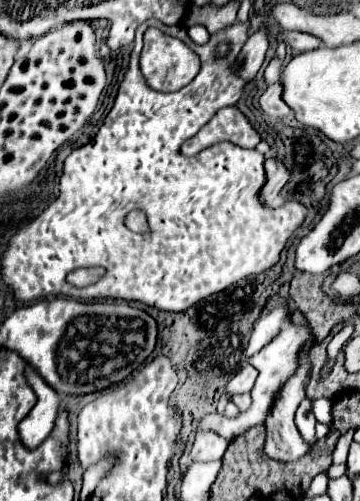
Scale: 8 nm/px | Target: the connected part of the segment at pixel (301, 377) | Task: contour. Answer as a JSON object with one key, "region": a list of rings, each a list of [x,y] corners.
{"region":[[[306,346],[300,352],[300,366],[296,370],[296,374],[284,384],[284,388],[278,394],[278,400],[274,402],[274,408],[266,420],[266,428],[268,428],[268,438],[266,438],[266,446],[264,452],[266,456],[274,458],[274,460],[282,460],[282,462],[292,462],[298,460],[298,456],[304,456],[310,446],[302,440],[302,436],[298,436],[298,428],[294,424],[294,412],[298,410],[298,404],[304,400],[304,388],[306,388],[306,380],[308,380],[308,372],[310,372],[310,360],[308,360],[308,350],[310,346]]]}

